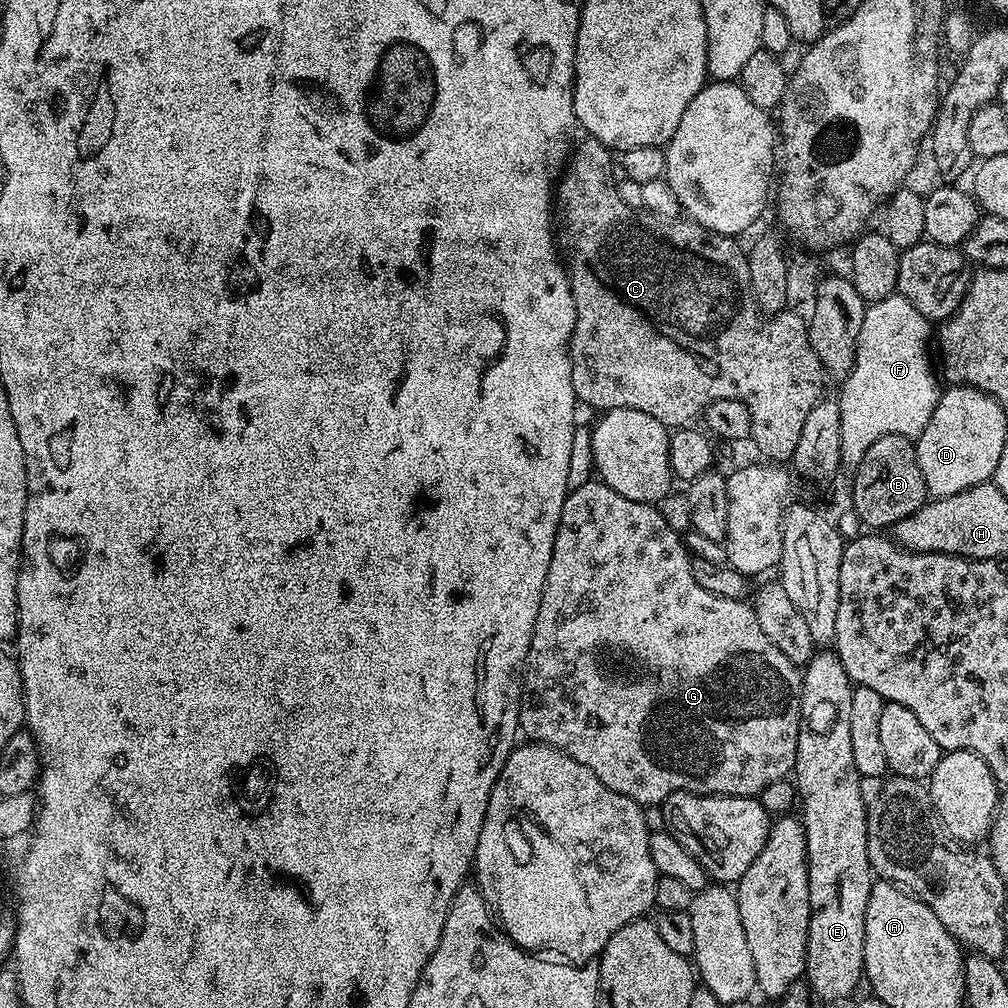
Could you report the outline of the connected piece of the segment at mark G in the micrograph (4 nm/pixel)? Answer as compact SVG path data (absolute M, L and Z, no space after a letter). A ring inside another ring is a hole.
M599 478L588 480L585 484L578 485L577 488L575 485L564 499L564 505L562 506L560 525L554 538L554 550L550 554L550 570L546 574L546 582L542 590L542 602L538 606L538 618L534 622L534 634L530 642L528 661L524 664L524 674L520 690L519 731L523 735L525 732L528 735L525 737L529 741L537 744L549 744L566 754L570 754L570 758L574 758L574 762L582 762L582 766L586 766L586 770L594 770L596 777L606 786L610 786L610 790L614 790L618 794L630 798L634 803L641 806L650 804L661 805L667 796L675 792L698 792L701 796L759 797L760 792L766 790L766 786L770 786L770 782L778 782L782 779L782 774L791 773L796 766L798 734L800 733L801 669L797 665L792 664L790 658L786 658L786 654L782 654L782 650L778 650L778 646L774 646L774 642L770 642L770 638L766 638L766 634L762 634L762 626L758 626L756 611L752 608L751 603L744 600L722 598L718 594L710 594L710 590L702 590L702 586L698 586L698 582L694 582L694 574L690 574L690 570L688 569L689 559L690 553L684 547L681 533L675 532L674 529L671 529L666 524L666 519L660 513L659 507L643 504L642 502L634 502L630 498L622 498L622 494L618 494L618 490L610 490L610 486L606 486L603 480Z

